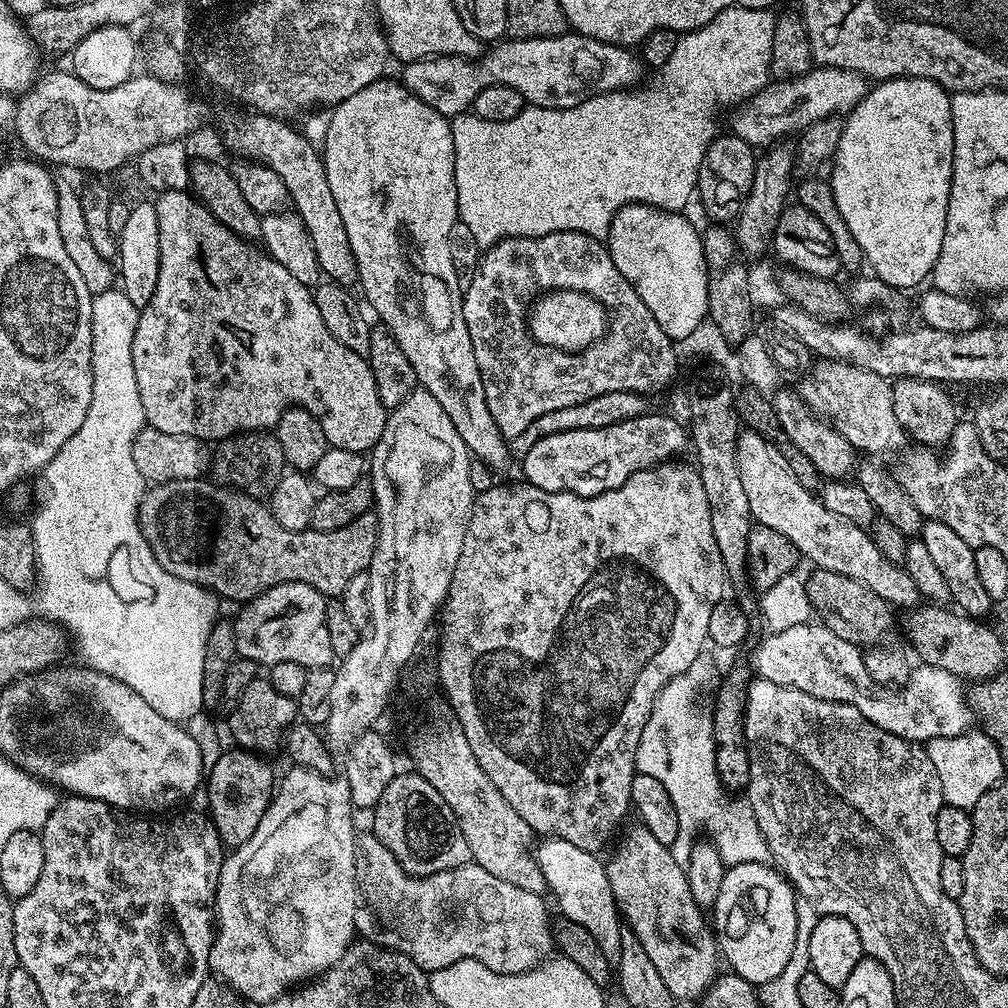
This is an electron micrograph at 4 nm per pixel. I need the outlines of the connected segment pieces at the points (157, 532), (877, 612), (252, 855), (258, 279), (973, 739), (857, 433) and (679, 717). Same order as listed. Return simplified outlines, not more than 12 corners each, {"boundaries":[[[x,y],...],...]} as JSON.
{"boundaries":[[[208,478],[152,484],[140,529],[162,570],[250,601],[286,582],[344,593],[375,511],[286,530]],[[813,567],[813,613],[859,646],[876,646],[894,609],[874,590]],[[289,767],[225,855],[209,969],[263,1006],[356,931],[344,778]],[[161,192],[134,330],[147,427],[219,442],[388,412],[313,289]],[[983,730],[926,744],[949,808],[971,810],[1006,776]],[[843,360],[799,377],[808,408],[864,452],[910,437],[892,384]],[[693,666],[658,694],[636,770],[670,794],[681,833],[708,820],[725,865],[772,851],[746,802],[728,804]]]}

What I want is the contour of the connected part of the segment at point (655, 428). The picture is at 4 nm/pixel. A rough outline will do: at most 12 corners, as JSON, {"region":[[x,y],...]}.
{"region":[[655,410],[538,438],[523,479],[597,496],[675,461],[690,432]]}

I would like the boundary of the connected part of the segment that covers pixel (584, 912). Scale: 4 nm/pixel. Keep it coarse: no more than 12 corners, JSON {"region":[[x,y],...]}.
{"region":[[541,839],[534,855],[563,919],[622,950],[622,913],[595,852]]}

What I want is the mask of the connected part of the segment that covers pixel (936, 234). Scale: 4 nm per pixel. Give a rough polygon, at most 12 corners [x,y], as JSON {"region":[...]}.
{"region":[[897,76],[847,113],[834,202],[874,276],[931,277],[952,97]]}

